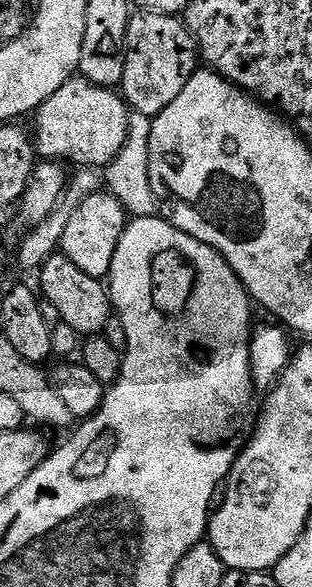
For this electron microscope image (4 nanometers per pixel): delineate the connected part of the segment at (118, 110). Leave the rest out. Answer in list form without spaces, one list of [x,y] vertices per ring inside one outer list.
[[[72,76],[33,115],[36,155],[63,164],[71,161],[75,168],[105,168],[123,147],[130,118],[126,101],[114,89],[93,84],[82,76]]]

